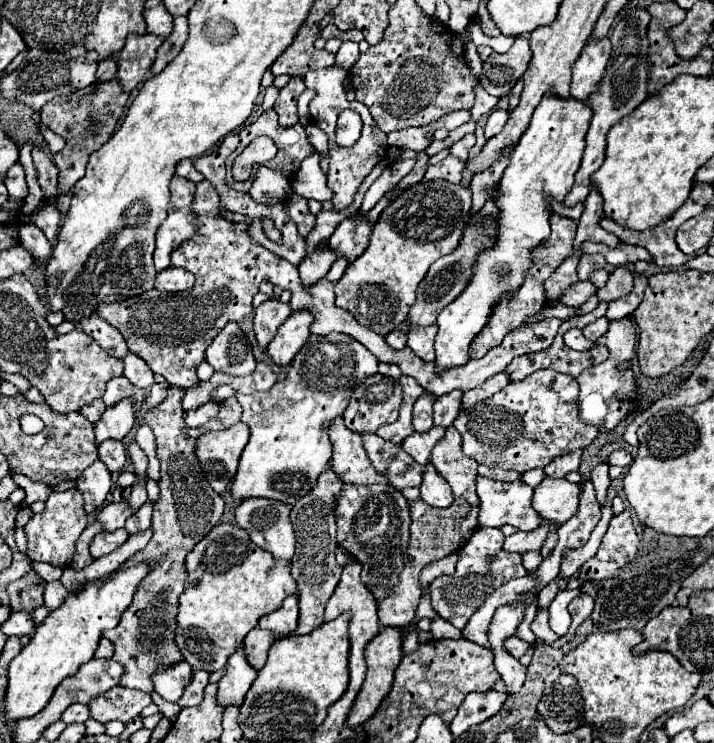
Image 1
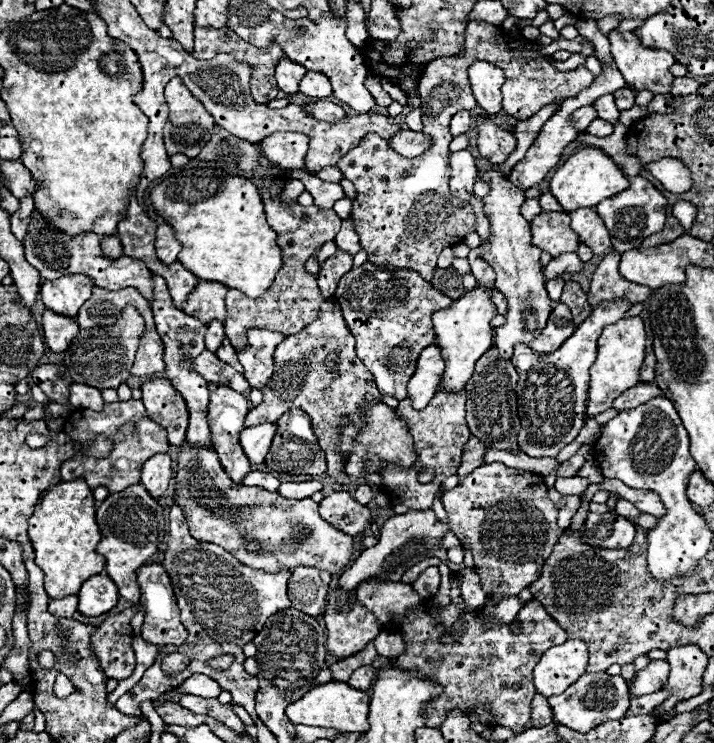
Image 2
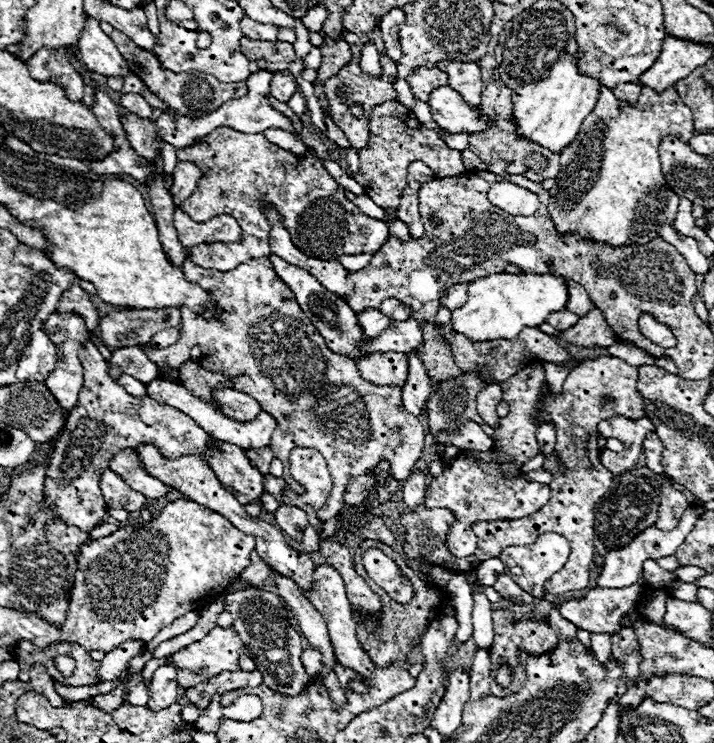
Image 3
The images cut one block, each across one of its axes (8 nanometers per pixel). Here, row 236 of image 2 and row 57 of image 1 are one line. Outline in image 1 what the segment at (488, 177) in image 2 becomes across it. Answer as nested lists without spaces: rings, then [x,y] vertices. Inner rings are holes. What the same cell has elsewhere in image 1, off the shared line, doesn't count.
[[[516,38],[506,54],[492,54],[484,62],[480,86],[492,96],[506,96],[526,72],[530,58],[532,52],[528,38]]]

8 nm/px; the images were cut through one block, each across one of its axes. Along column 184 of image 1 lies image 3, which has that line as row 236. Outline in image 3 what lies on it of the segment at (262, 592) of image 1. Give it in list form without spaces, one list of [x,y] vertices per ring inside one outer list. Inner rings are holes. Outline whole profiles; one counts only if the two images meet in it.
[[[600,88],[600,96],[596,108],[584,120],[580,134],[564,152],[560,154],[560,176],[556,176],[558,188],[550,188],[550,204],[548,214],[556,226],[558,234],[580,234],[584,238],[592,238],[594,242],[604,242],[608,246],[624,246],[624,244],[648,244],[650,240],[660,236],[660,228],[666,222],[676,218],[680,196],[674,194],[666,184],[660,170],[658,160],[658,144],[664,136],[676,134],[680,140],[688,142],[692,138],[692,112],[680,100],[674,88],[668,92],[656,94],[650,88],[642,88],[636,106],[628,106],[612,96],[608,88]]]

